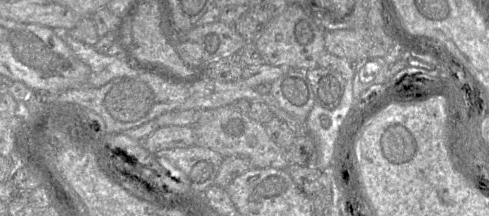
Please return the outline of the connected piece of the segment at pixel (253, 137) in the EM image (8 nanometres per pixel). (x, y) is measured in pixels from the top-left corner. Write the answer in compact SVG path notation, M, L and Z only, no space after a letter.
M232 105L216 109L190 109L162 114L156 118L158 127L192 126L195 145L209 148L226 157L246 157L254 168L287 168L287 151L277 145L266 132L265 126L247 114L240 113Z

